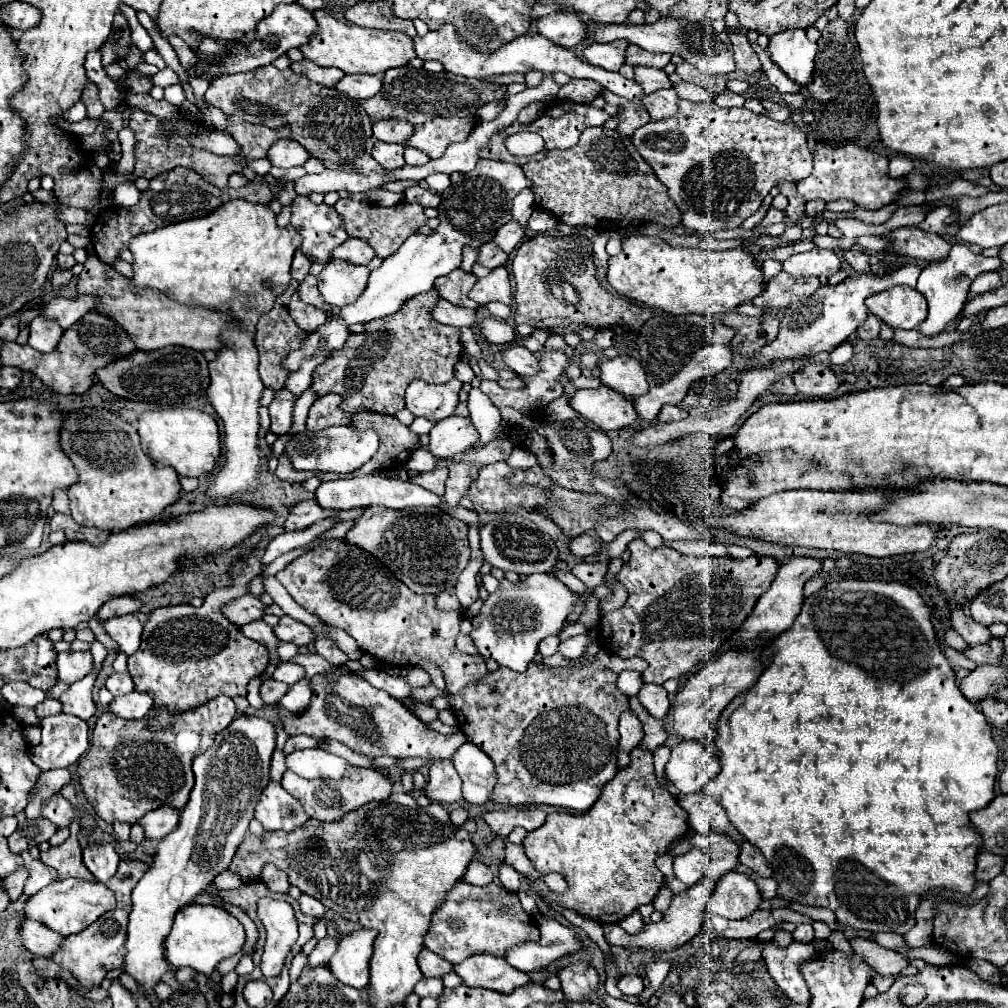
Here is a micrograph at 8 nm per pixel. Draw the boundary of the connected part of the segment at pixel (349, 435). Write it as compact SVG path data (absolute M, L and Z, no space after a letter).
M331 426L319 432L305 430L295 434L285 444L285 454L289 456L295 470L311 470L311 472L337 472L337 474L351 474L361 468L379 448L379 434L375 430L359 432L351 426Z

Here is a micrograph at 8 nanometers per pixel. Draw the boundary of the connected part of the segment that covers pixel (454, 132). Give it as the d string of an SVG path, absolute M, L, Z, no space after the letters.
M435 118L425 124L417 124L413 134L403 142L405 148L417 148L429 158L441 158L445 148L453 142L467 140L475 126L475 118Z

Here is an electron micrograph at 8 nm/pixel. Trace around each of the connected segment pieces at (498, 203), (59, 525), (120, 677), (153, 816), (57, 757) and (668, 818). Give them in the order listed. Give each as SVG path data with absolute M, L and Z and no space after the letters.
M479 160L471 172L453 172L451 186L441 194L441 204L437 206L441 220L437 230L430 235L417 233L407 238L393 256L385 258L383 264L369 274L363 294L353 304L343 306L339 316L331 314L331 318L323 326L307 334L301 342L301 348L287 354L287 358L283 360L283 368L289 374L299 370L301 362L313 358L313 354L321 348L321 340L325 340L325 346L321 348L325 356L329 356L333 350L341 350L345 346L345 340L351 336L351 324L371 322L375 318L395 314L401 304L405 304L413 296L429 292L435 278L445 276L461 266L463 246L469 244L473 248L479 248L481 244L493 240L495 232L511 220L513 198L519 194L521 188L527 186L531 186L531 180L523 174L521 166L509 162Z
M59 512L53 516L53 520L49 524L51 524L51 530L67 530L67 528L77 530L79 528L79 524L73 522L69 514L59 514Z
M121 672L121 674L111 674L107 678L107 690L113 694L113 696L123 696L123 694L129 694L133 692L133 680L129 676L129 672Z
M159 808L137 820L137 824L145 830L145 838L149 840L161 840L161 836L167 836L167 832L177 828L177 822L179 810L175 808Z
M61 712L41 718L39 724L43 728L43 740L29 750L29 756L42 771L67 768L89 748L89 726L77 716Z
M641 748L631 750L631 762L629 766L621 768L613 780L609 780L603 786L603 794L593 804L593 808L585 814L567 814L557 812L549 814L549 820L529 832L523 840L523 848L539 876L549 872L559 872L565 876L569 884L567 894L553 894L543 880L535 878L529 880L529 888L537 892L541 898L557 902L563 908L575 910L581 916L587 916L599 924L615 924L621 922L625 916L633 914L639 906L651 904L659 888L663 886L663 874L657 870L655 860L669 852L671 844L675 840L681 840L677 836L685 836L689 832L687 812L679 806L677 798L669 794L669 790L663 790L653 774L653 754Z

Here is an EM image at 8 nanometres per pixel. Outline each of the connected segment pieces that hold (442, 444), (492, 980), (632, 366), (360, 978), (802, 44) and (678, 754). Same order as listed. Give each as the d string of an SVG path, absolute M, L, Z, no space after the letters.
M449 416L433 426L429 432L427 450L439 460L451 460L455 454L465 452L479 442L479 434L471 422L471 418Z
M473 954L453 966L453 972L465 986L481 986L501 994L513 992L517 986L527 984L529 976L511 968L503 958L493 954Z
M617 356L605 360L599 364L599 370L601 370L599 380L623 396L637 398L643 396L649 388L641 362L631 360L631 356Z
M361 928L339 942L337 952L329 960L329 970L339 982L357 990L363 990L369 984L373 936L377 936L377 932Z
M803 28L783 30L769 38L771 60L797 84L807 86L813 74L817 44L809 42Z
M679 742L673 746L671 758L665 766L667 778L681 794L699 792L719 772L719 758L707 752L699 742Z

